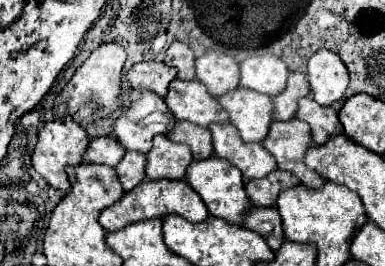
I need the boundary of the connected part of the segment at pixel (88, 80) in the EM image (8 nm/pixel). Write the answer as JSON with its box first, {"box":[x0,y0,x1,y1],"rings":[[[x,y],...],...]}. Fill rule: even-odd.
{"box":[54,43,126,127],"rings":[[[108,43],[100,45],[96,51],[90,53],[90,57],[82,63],[82,67],[76,69],[74,77],[66,83],[66,87],[60,91],[60,95],[54,101],[54,117],[66,117],[70,115],[78,125],[86,127],[98,119],[108,117],[116,109],[122,107],[120,93],[122,93],[122,67],[126,63],[126,51],[122,45]]]}

